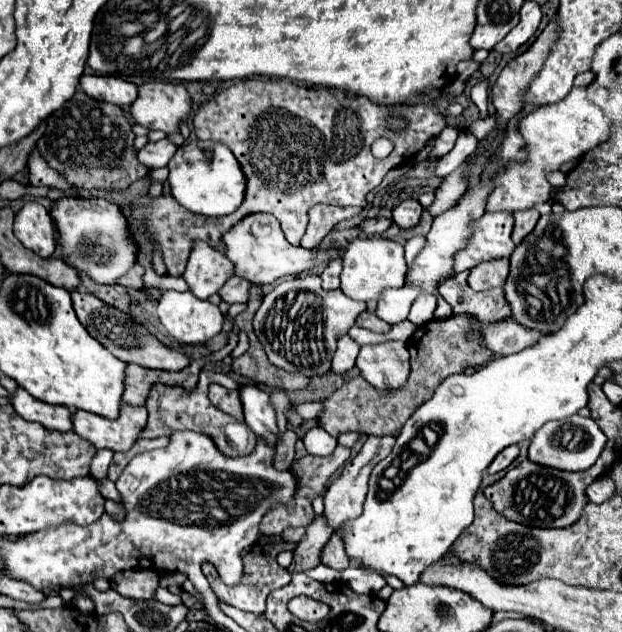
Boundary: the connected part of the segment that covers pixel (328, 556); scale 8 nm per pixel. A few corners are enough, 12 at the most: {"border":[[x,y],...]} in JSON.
{"border":[[330,537],[320,553],[324,565],[344,571],[350,565],[344,555],[344,539]]}

